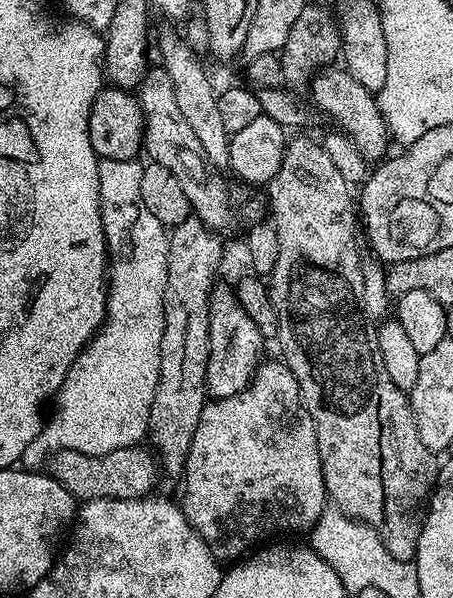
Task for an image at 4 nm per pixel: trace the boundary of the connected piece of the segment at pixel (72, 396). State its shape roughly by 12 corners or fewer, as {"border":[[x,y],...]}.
{"border":[[98,160],[106,320],[22,453],[107,454],[150,429],[167,227],[143,163]]}

